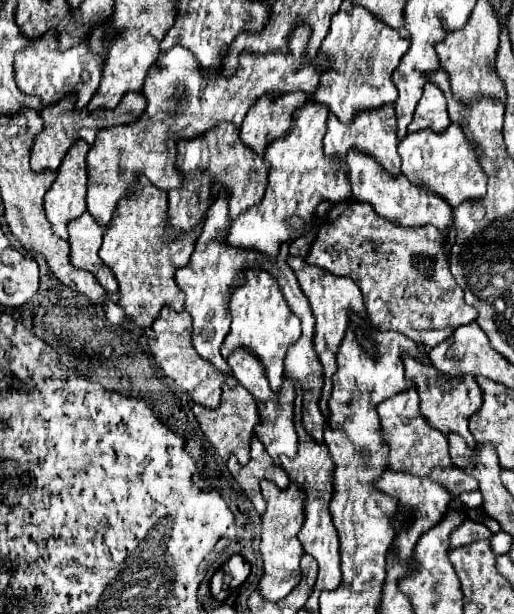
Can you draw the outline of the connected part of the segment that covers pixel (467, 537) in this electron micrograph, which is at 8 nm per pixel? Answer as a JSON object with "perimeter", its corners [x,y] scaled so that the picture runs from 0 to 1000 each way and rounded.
{"perimeter":[[[897,852],[877,868],[877,894],[912,888],[912,884],[932,881],[932,878],[951,878],[955,873],[957,868],[944,858],[944,852]]]}

